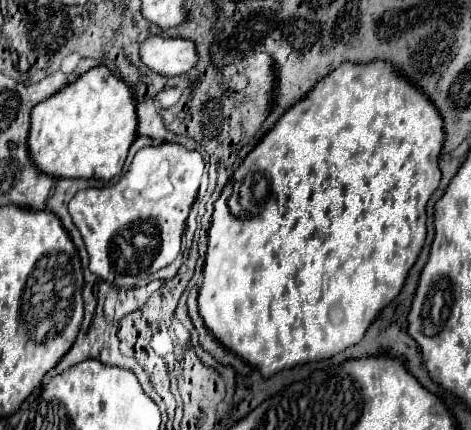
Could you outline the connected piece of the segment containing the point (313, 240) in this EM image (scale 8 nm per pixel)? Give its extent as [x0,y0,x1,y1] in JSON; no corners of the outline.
[198,61,442,377]

